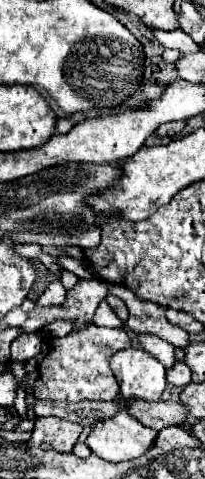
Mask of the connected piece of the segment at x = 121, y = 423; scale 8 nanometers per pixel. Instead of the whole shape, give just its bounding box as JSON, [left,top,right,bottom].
[74,411,158,461]

